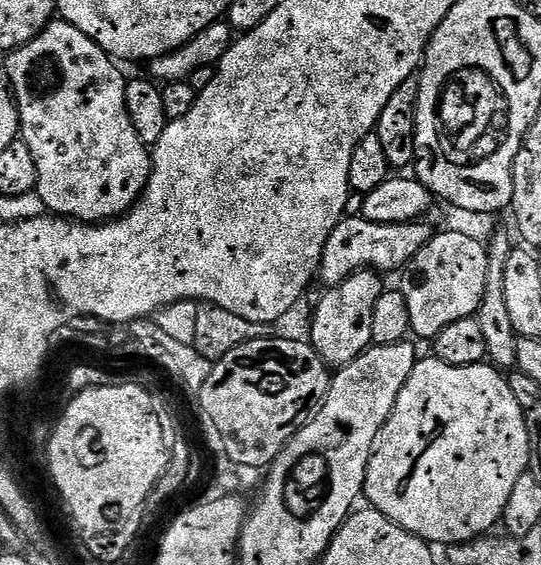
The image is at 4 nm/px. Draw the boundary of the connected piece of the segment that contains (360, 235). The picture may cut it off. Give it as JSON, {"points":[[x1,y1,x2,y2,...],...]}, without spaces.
{"points":[[362,215,351,216,344,216,343,220,337,223,337,227,333,227,333,231,325,243,325,251,317,274,318,280,324,281,324,286,339,285,345,279,349,279,353,274,359,273,363,269,372,270,380,275,388,275,387,273,393,272,394,269,402,271,415,258,417,251,421,251,421,247,425,247,425,243,429,243,437,232,436,226,431,226,427,219,402,221,401,223,373,223,366,221]]}

